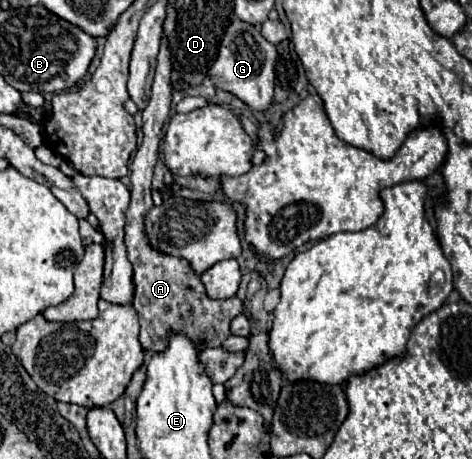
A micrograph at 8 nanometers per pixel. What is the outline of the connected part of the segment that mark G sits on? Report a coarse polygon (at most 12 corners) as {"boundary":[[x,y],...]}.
{"boundary":[[232,20],[208,68],[252,110],[274,98],[276,46]]}

